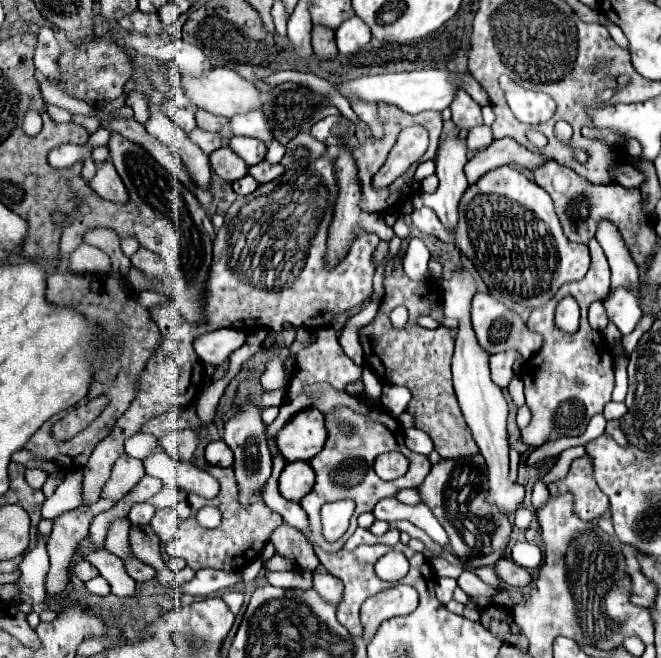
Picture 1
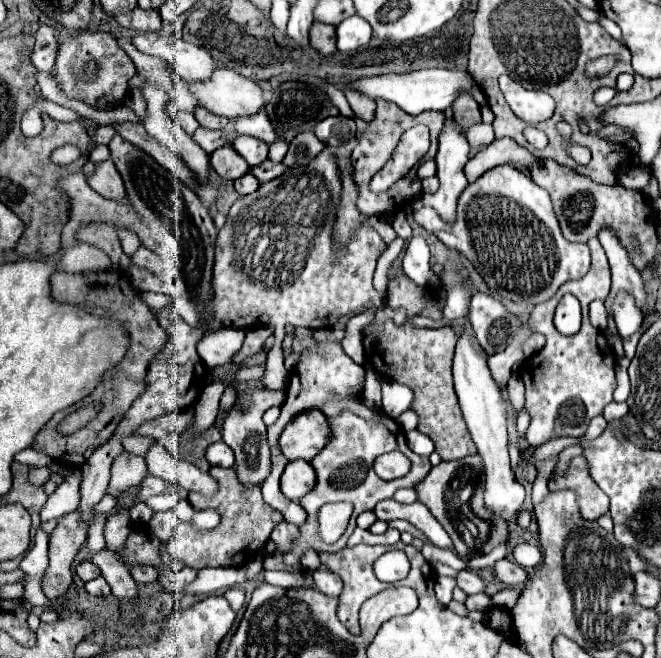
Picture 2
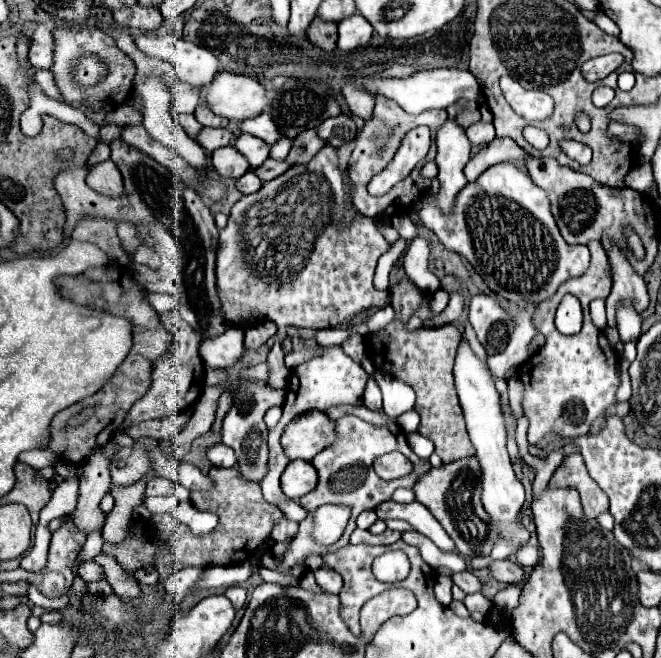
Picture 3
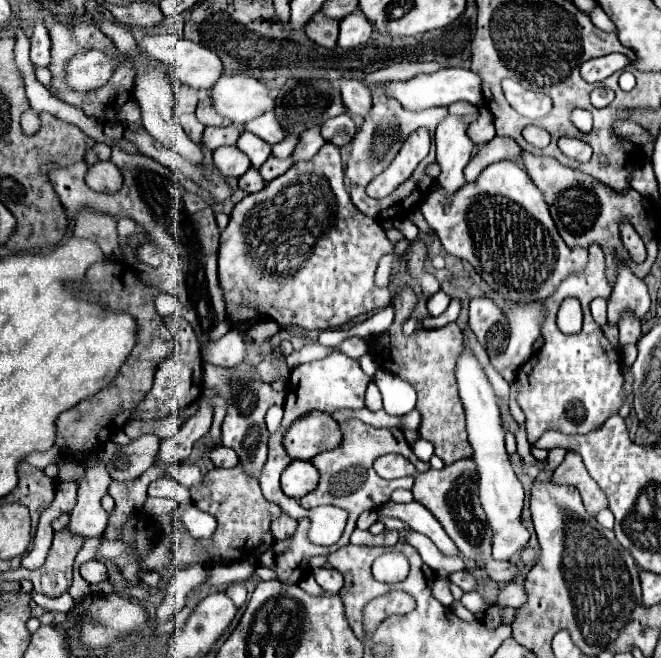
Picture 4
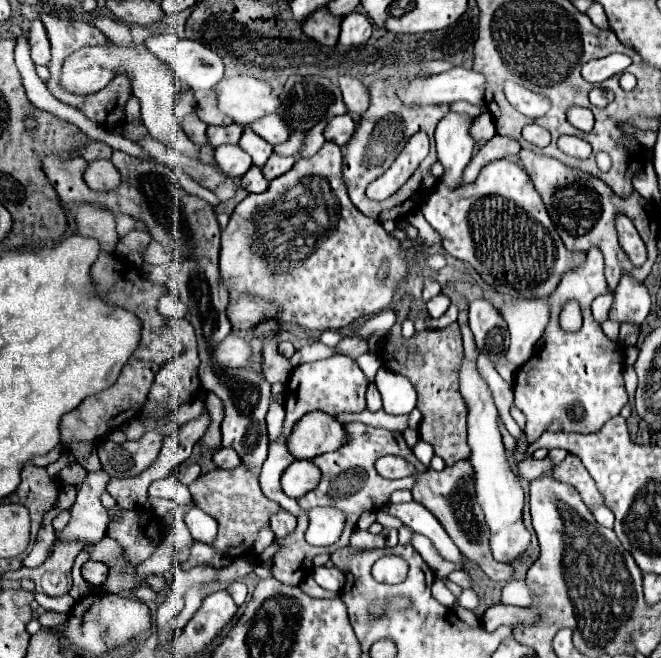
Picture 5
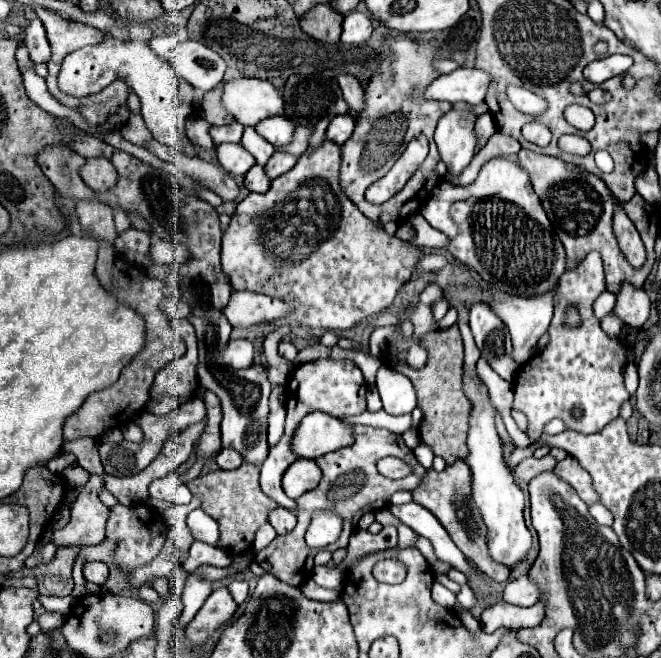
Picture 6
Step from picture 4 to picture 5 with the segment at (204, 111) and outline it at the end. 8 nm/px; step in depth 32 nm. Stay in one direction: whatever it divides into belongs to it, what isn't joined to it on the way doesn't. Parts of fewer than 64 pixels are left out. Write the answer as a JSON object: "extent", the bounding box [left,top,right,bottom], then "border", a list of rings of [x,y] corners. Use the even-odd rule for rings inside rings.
{"extent":[196,92,226,126],"border":[[[208,92],[206,96],[202,96],[198,100],[196,114],[208,126],[222,126],[224,120],[226,120],[226,116],[216,108],[216,96],[214,96],[214,92]]]}

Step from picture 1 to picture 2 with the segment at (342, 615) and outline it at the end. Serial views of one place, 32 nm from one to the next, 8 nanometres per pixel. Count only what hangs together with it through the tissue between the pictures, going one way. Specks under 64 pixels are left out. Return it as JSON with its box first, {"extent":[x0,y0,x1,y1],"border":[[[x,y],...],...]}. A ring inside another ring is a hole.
{"extent":[318,544,390,634],"border":[[[358,544],[356,548],[344,548],[342,552],[336,552],[336,554],[328,554],[328,552],[318,552],[322,564],[338,574],[344,582],[344,590],[342,590],[342,596],[340,596],[340,604],[338,604],[338,618],[340,622],[352,632],[352,634],[360,634],[360,624],[358,624],[358,610],[362,606],[364,600],[368,600],[370,596],[382,592],[388,588],[386,582],[380,582],[376,580],[374,572],[372,572],[372,564],[378,556],[382,556],[384,552],[388,552],[390,548],[388,546],[366,546],[366,544]]]}

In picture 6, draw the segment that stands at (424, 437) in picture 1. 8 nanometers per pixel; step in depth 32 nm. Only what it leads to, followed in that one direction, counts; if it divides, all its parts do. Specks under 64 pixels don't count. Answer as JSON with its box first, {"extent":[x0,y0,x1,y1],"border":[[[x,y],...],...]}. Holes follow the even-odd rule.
{"extent":[414,442,434,468],"border":[[[422,442],[414,448],[414,454],[416,454],[416,458],[418,458],[418,462],[424,466],[424,468],[432,468],[432,460],[434,460],[434,454],[432,454],[432,450],[428,450]]]}

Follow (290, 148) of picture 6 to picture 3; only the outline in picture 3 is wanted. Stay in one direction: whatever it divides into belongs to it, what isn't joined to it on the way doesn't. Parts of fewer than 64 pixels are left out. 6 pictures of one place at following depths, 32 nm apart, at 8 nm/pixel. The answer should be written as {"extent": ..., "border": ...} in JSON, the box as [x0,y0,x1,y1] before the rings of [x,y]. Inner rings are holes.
{"extent":[270,138,292,160],"border":[[[282,138],[280,142],[272,144],[272,148],[270,148],[270,158],[274,158],[274,160],[284,160],[284,158],[288,156],[290,148],[292,148],[292,140],[290,140],[290,138]]]}

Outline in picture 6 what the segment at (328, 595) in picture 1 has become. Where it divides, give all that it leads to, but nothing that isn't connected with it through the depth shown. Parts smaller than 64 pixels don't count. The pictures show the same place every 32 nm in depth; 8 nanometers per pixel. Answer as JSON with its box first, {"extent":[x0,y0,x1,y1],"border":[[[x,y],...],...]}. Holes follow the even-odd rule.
{"extent":[314,566,344,590],"border":[[[314,566],[314,582],[322,588],[336,590],[344,582],[344,574],[336,566]]]}

